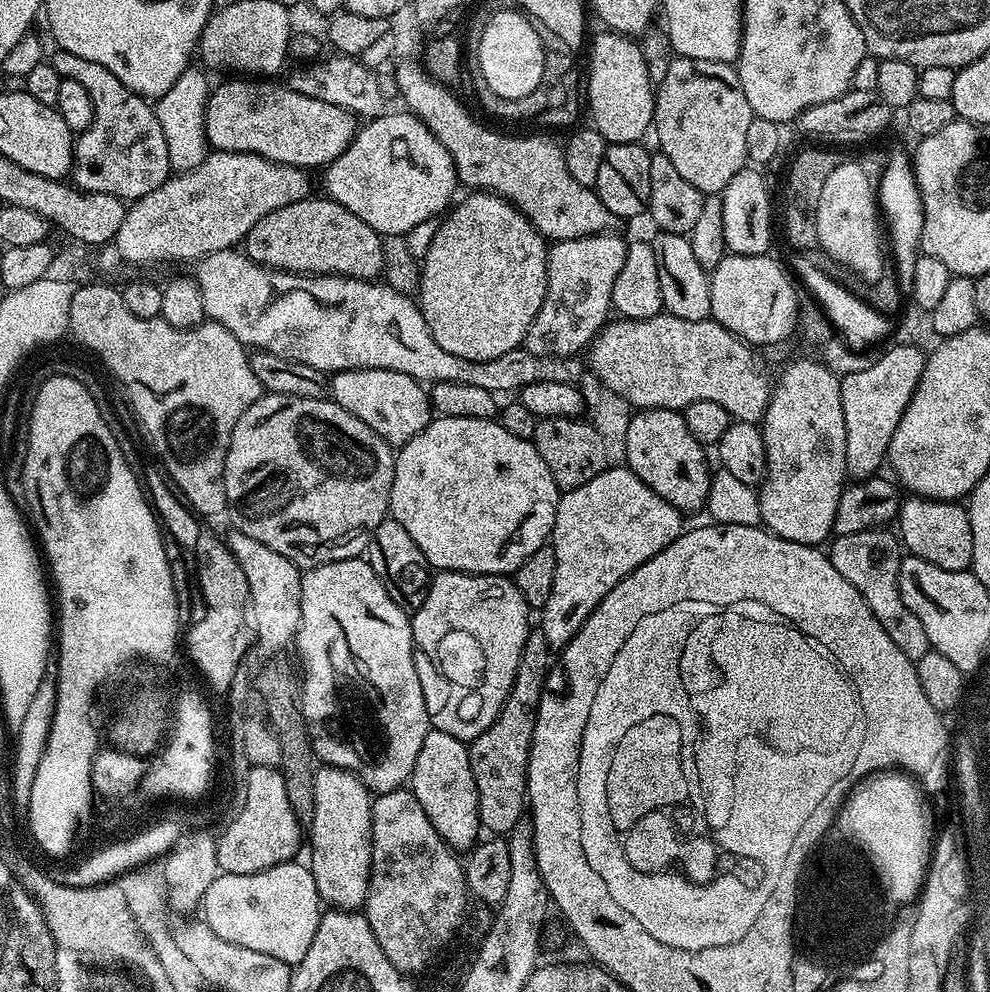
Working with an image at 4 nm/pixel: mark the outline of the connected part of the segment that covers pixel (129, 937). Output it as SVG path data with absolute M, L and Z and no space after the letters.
M48 874L33 876L30 887L38 896L42 896L45 913L58 940L75 950L89 952L93 965L118 960L120 956L123 959L126 952L136 946L136 932L123 892L113 888L109 882L82 888L70 887Z

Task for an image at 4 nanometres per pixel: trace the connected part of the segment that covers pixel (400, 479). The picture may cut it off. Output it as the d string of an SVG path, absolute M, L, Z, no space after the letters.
M436 416L410 442L406 442L395 453L396 469L394 482L390 494L390 516L402 526L406 526L406 534L414 538L418 550L428 559L433 569L446 572L474 572L478 576L508 576L514 574L534 554L534 550L545 547L549 543L554 526L554 518L558 510L562 490L554 482L554 474L550 474L550 466L542 462L542 454L538 454L532 440L523 440L510 430L506 430L495 419L483 420L482 418L450 418L449 416Z

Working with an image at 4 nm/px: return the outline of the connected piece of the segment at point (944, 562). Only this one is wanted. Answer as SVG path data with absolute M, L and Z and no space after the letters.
M912 494L901 503L899 524L898 539L911 555L934 562L934 566L942 566L942 570L966 572L971 569L974 534L970 530L968 510L963 503L930 500L926 496Z

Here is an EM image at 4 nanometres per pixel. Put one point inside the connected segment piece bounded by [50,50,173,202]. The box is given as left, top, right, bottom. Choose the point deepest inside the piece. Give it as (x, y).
(127, 156)

